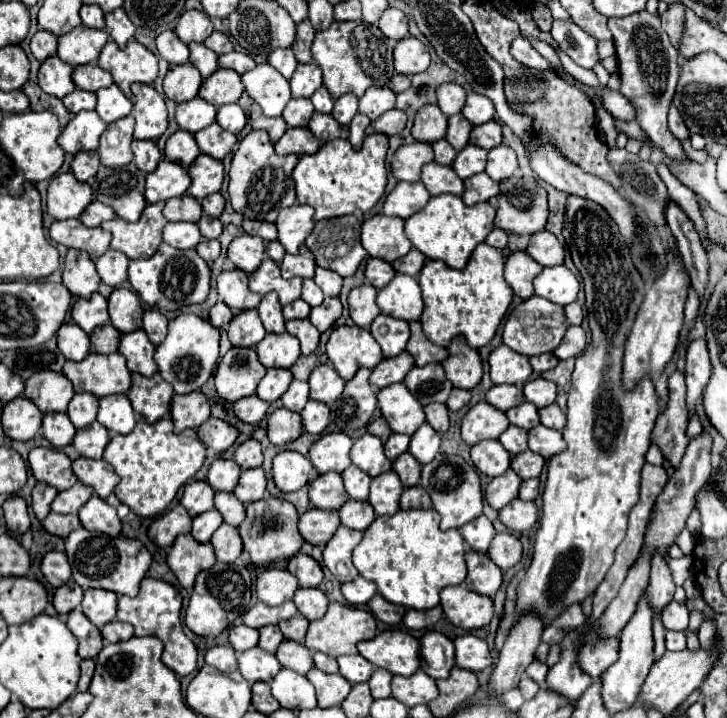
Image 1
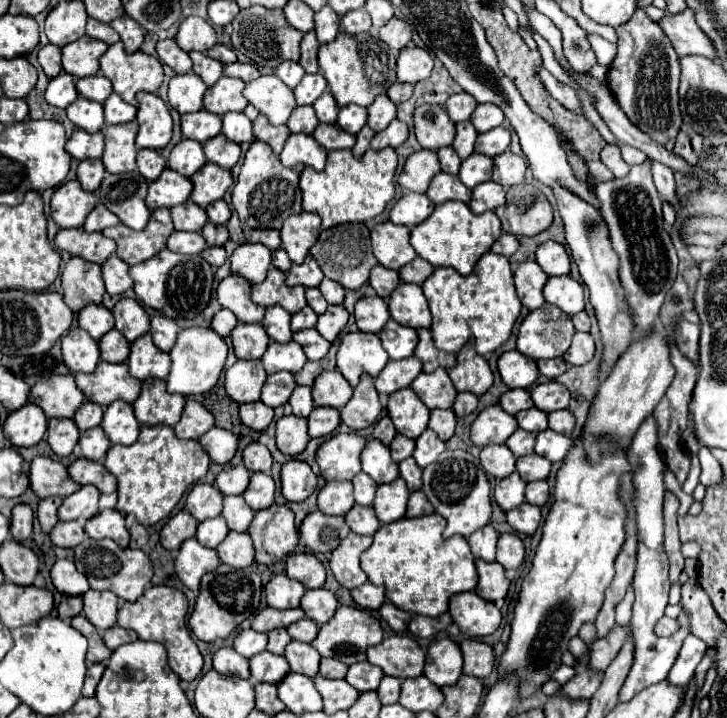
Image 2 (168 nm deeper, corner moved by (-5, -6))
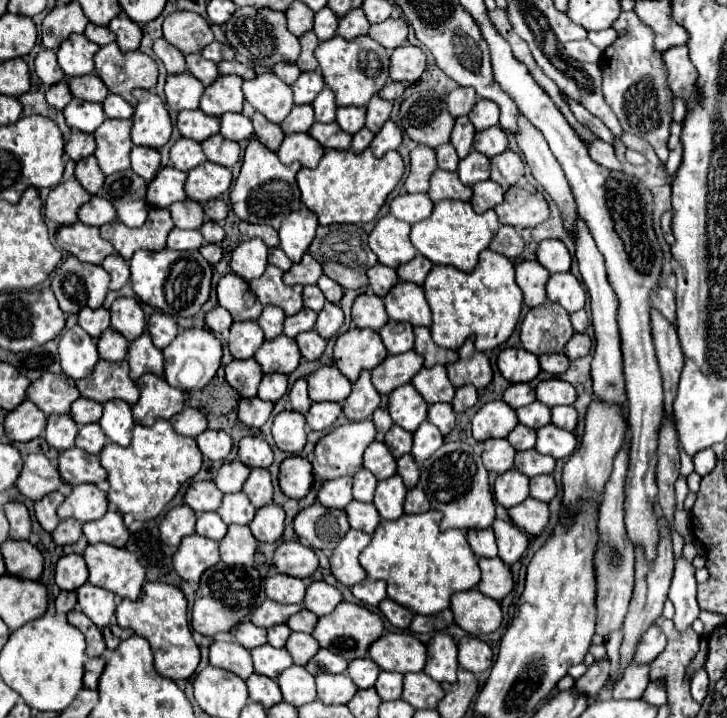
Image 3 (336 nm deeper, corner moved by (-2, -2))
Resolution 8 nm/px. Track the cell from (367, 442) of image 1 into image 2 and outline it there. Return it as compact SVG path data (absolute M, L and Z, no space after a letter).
M379 440L367 442L367 446L361 452L361 466L377 484L385 484L399 478L399 468L391 460L389 448Z

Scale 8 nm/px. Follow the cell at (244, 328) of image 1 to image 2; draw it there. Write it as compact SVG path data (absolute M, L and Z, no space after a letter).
M237 324L231 332L231 338L239 360L261 358L269 344L269 336L261 324Z

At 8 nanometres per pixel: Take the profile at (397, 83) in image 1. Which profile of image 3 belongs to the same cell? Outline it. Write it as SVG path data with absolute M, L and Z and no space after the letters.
M388 82L386 88L382 88L382 92L378 92L378 96L384 100L396 100L398 96L402 96L402 92L404 92L404 84Z

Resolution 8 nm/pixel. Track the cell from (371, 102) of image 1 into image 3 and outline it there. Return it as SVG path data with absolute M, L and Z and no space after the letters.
M374 96L374 100L370 100L370 104L368 104L366 128L376 134L382 128L382 124L390 118L390 112L392 112L392 102L382 100L380 96Z

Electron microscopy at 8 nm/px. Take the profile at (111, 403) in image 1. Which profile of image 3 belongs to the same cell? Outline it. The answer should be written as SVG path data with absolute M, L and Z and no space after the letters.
M110 400L104 404L104 414L100 418L100 426L106 434L108 428L108 440L118 444L118 446L128 446L132 442L132 428L134 428L134 418L132 418L132 408L130 404L122 400Z

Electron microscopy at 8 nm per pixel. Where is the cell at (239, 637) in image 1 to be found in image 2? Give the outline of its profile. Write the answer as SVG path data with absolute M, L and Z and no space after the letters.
M243 630L235 636L235 650L245 656L245 658L251 658L259 652L265 650L267 646L267 634L261 634L261 632L253 632L253 630Z

